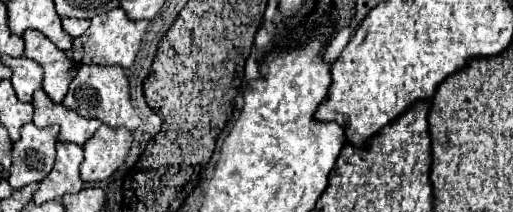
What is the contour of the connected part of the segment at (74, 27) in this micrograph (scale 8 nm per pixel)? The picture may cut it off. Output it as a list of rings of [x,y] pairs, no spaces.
[[[62,18],[62,26],[70,36],[82,36],[90,26],[90,20],[78,18]]]

